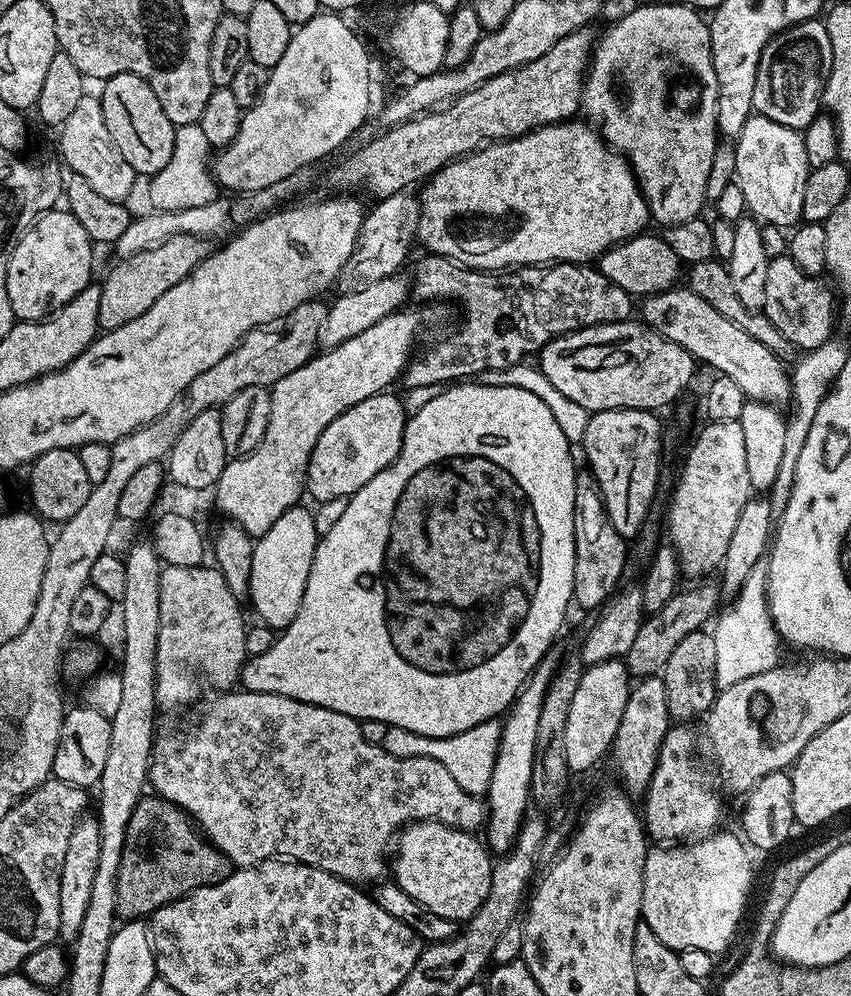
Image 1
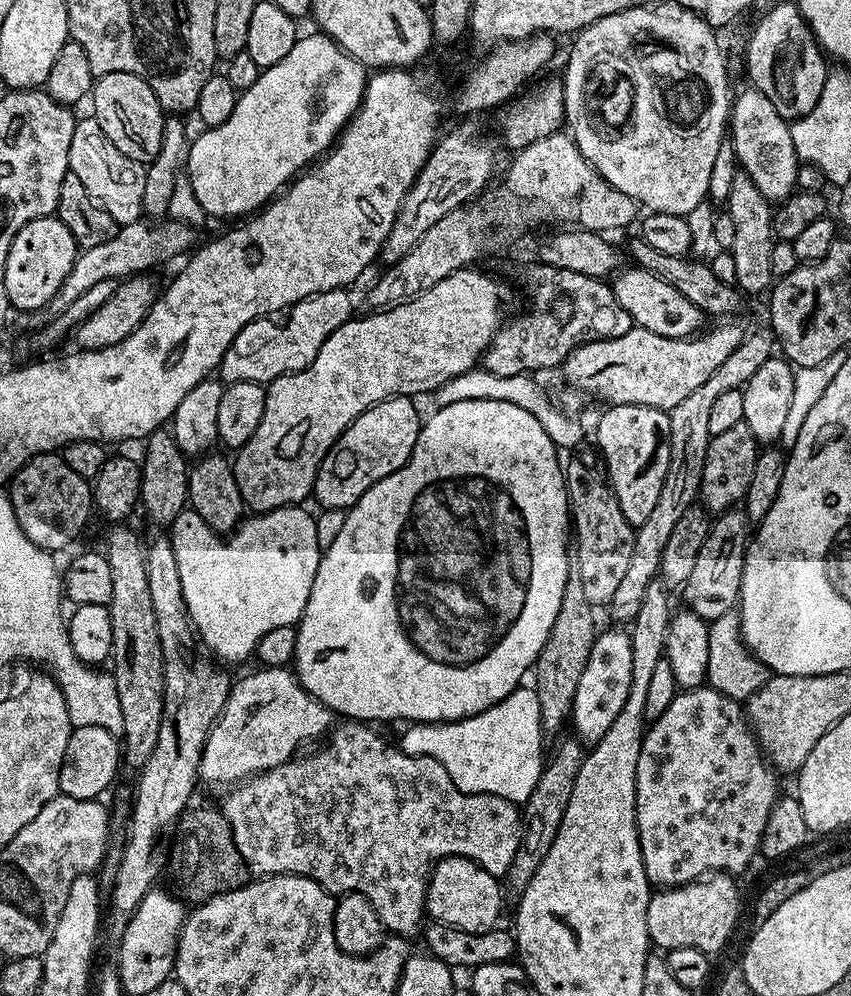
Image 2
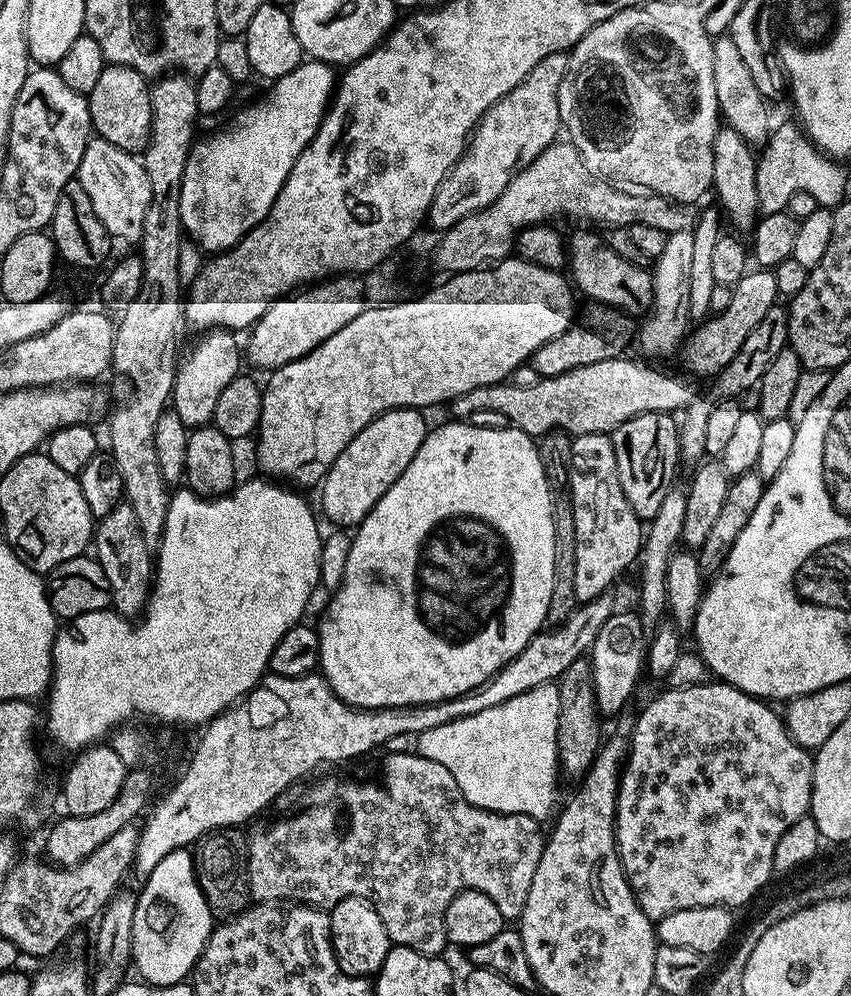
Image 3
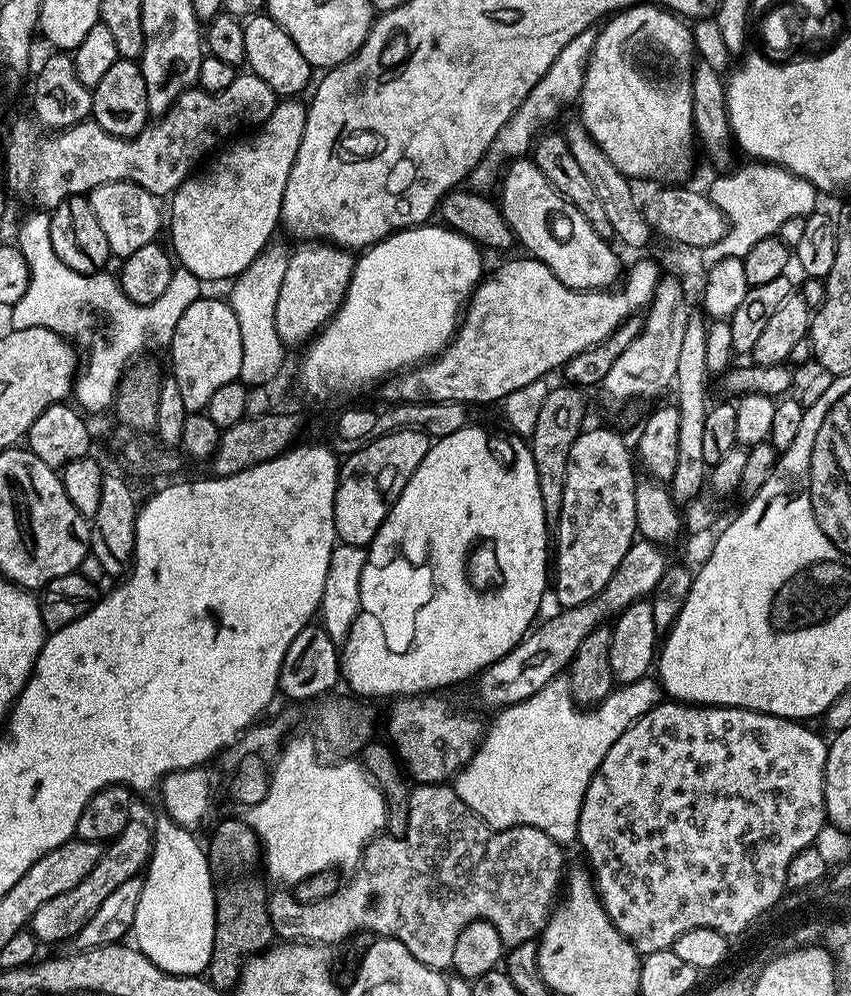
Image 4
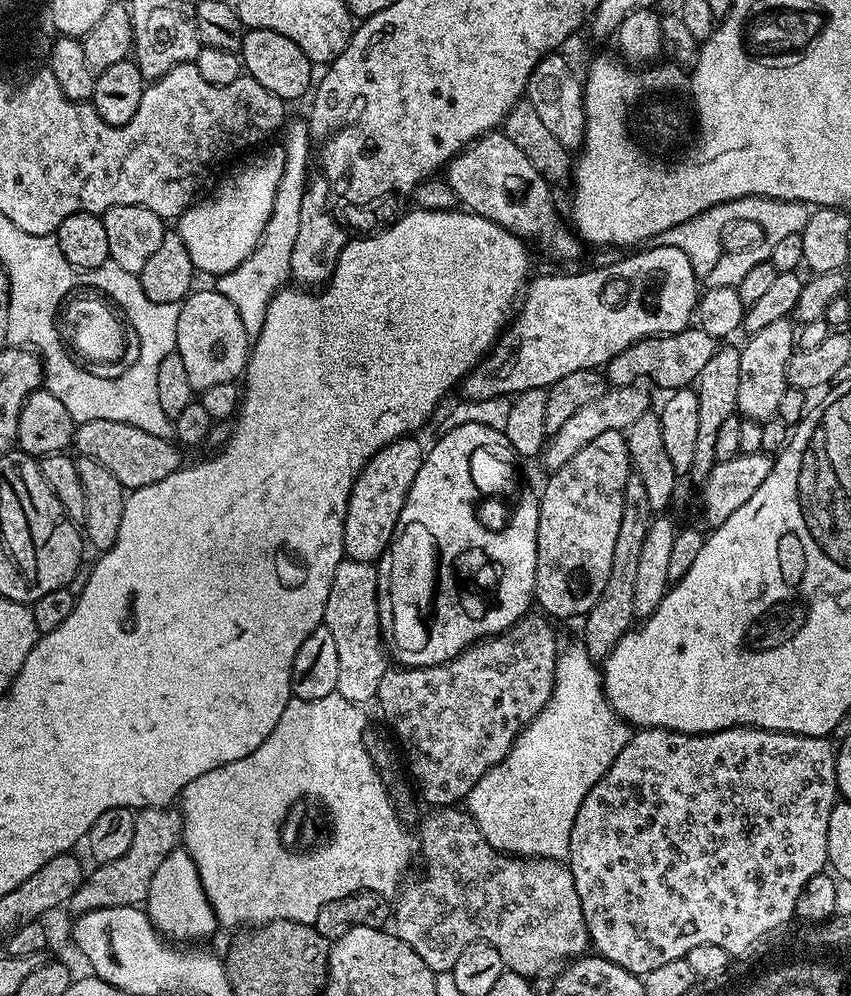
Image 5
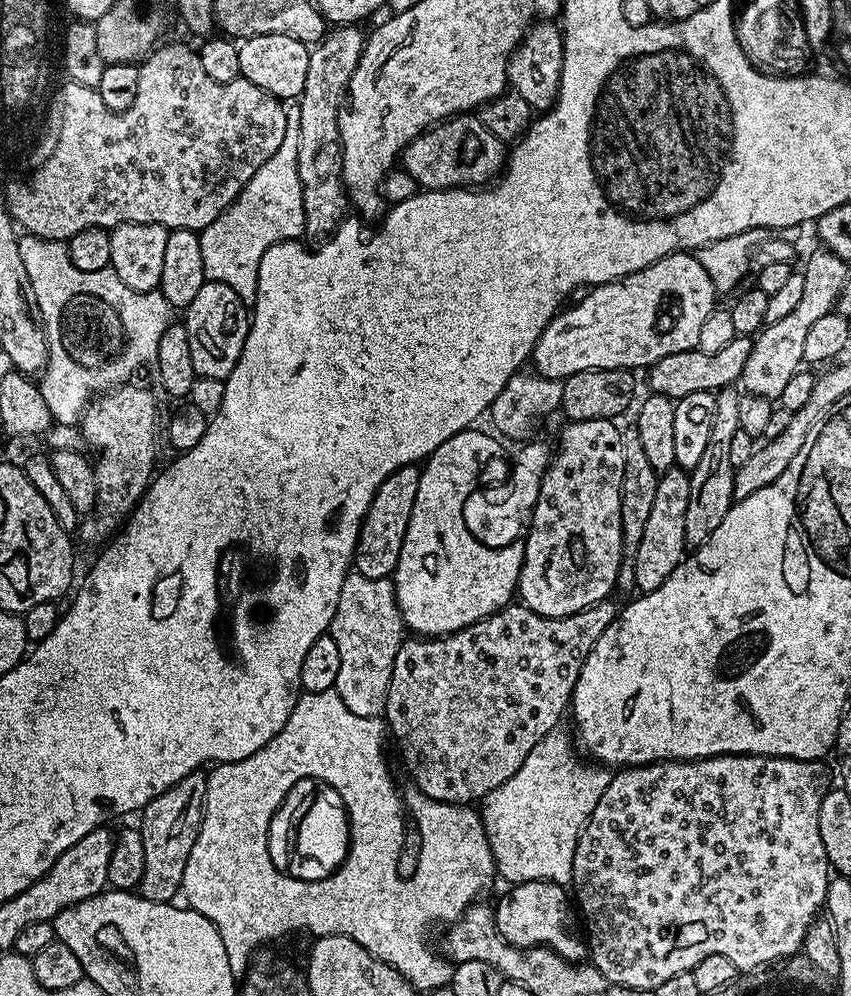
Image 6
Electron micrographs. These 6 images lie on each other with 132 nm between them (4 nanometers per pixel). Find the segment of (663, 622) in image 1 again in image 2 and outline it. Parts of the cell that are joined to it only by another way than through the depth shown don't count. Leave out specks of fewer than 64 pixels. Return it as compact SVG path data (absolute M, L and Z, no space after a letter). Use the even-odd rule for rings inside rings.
M739 507L719 513L709 523L706 542L702 542L702 551L698 553L695 565L680 589L683 605L701 619L711 622L733 611L739 601L744 555L750 543L750 521Z

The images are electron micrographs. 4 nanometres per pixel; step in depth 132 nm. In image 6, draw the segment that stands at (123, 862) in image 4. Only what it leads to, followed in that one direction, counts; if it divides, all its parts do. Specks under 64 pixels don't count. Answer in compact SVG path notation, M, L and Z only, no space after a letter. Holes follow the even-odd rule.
M200 770L186 774L182 782L170 786L170 790L153 798L142 809L138 827L146 846L146 870L142 870L138 892L150 902L167 904L175 901L175 896L181 895L186 858L190 858L190 850L194 850L194 842L198 838L198 830L204 817L207 781L207 775Z

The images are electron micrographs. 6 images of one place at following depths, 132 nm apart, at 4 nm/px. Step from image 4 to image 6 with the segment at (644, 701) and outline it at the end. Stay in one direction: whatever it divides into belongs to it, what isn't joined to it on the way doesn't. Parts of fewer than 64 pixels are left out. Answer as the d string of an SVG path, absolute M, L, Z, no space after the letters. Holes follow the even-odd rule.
M564 730L548 732L546 738L542 738L542 742L538 742L538 746L530 750L530 754L526 754L526 762L518 766L514 775L506 778L502 786L490 790L490 794L482 801L484 829L486 838L490 842L496 870L499 879L509 880L507 882L509 885L515 886L539 880L571 885L574 850L580 832L586 826L590 814L594 814L594 806L598 806L598 798L602 798L606 786L610 786L613 773L596 762L583 764L576 757L577 749L570 736L569 740Z

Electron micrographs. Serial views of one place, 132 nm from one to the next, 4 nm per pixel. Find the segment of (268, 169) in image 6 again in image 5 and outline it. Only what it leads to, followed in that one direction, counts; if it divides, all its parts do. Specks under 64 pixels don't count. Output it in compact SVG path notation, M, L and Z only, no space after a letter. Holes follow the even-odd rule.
M307 119L287 121L283 129L282 147L286 154L286 166L282 169L282 182L278 182L278 194L274 194L274 210L264 227L260 243L253 252L234 270L215 277L214 287L222 298L227 298L234 310L238 310L238 318L242 318L242 326L246 326L246 334L255 338L262 330L262 322L266 322L266 310L273 296L289 283L290 253L294 251L294 242L298 235L298 221L302 210L302 194L308 185L308 159L312 156L311 144L314 137Z

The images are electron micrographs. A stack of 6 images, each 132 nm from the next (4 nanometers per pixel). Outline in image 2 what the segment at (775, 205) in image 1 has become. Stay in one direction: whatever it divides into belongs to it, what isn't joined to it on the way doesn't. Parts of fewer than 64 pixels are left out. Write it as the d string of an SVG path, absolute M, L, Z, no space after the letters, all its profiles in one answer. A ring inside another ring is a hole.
M745 86L740 93L735 93L730 109L730 139L732 149L736 151L739 167L751 178L754 186L758 186L758 190L762 190L762 194L767 200L783 202L797 191L796 170L798 161L794 150L792 130L789 121L783 120L778 114L778 110L774 110L774 106L770 103L770 98L766 98L766 94L762 94L751 86Z

